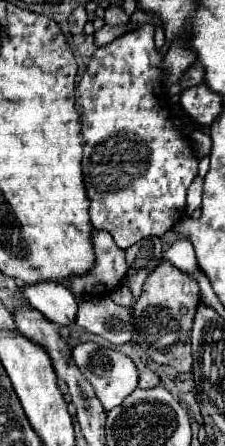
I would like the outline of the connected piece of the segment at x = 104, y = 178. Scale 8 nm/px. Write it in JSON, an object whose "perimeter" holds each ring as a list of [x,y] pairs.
{"perimeter":[[[145,24],[141,26],[139,30],[131,32],[131,34],[123,34],[119,38],[115,38],[111,44],[99,48],[87,68],[85,68],[85,74],[75,90],[75,100],[77,100],[77,112],[81,114],[81,124],[83,124],[83,138],[85,138],[85,146],[83,146],[83,178],[85,178],[85,188],[87,188],[87,196],[91,200],[91,210],[89,210],[89,216],[91,216],[91,222],[93,222],[93,228],[95,230],[107,230],[113,240],[117,242],[119,248],[127,250],[129,246],[133,246],[135,242],[143,240],[143,238],[149,238],[149,236],[163,236],[167,230],[171,230],[181,218],[183,218],[183,212],[185,212],[185,194],[187,194],[187,188],[191,186],[193,178],[197,176],[197,156],[193,152],[193,144],[189,140],[185,140],[185,136],[181,134],[179,128],[175,128],[167,108],[165,108],[165,100],[163,100],[163,68],[161,68],[161,62],[163,62],[163,54],[155,48],[155,26],[153,24]]]}

